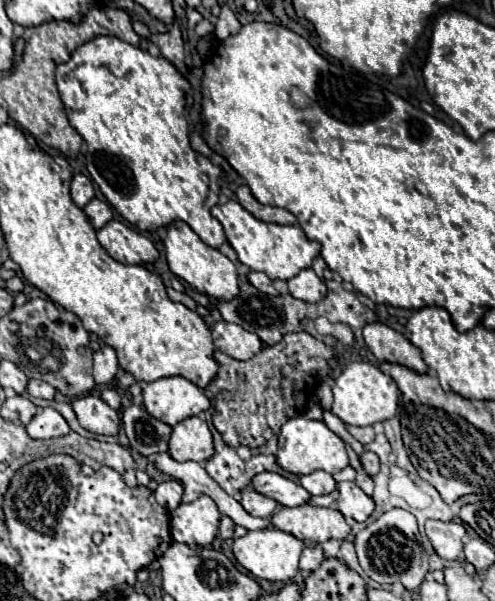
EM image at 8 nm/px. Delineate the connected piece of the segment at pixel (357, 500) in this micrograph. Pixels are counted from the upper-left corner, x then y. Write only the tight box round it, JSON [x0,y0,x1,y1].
[337,481,375,521]

